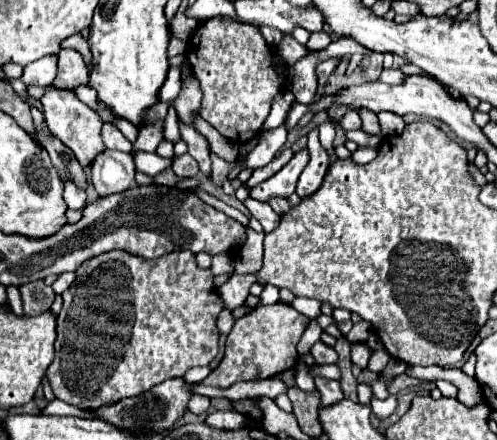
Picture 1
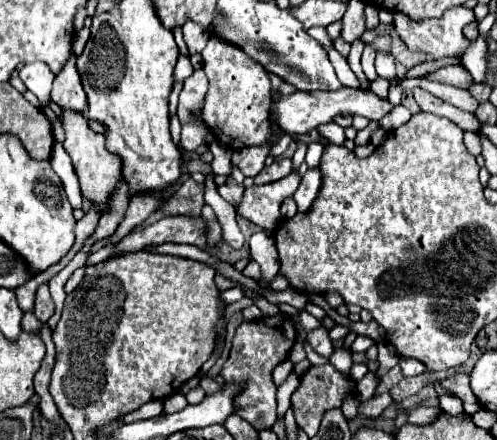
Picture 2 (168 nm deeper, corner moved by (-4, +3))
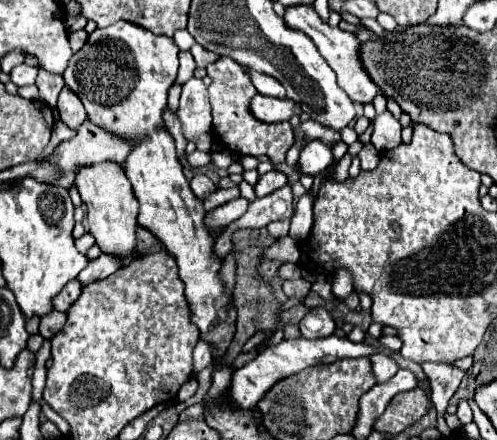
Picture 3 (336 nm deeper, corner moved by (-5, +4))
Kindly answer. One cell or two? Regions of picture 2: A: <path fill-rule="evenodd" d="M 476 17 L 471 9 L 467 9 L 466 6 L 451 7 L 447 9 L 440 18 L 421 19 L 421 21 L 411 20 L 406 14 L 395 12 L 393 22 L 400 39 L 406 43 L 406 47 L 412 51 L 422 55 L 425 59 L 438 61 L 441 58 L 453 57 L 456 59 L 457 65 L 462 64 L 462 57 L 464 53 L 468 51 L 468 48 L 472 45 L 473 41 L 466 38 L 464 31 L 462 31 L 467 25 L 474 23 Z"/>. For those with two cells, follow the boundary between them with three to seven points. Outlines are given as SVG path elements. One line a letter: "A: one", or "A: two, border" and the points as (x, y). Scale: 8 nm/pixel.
A: one

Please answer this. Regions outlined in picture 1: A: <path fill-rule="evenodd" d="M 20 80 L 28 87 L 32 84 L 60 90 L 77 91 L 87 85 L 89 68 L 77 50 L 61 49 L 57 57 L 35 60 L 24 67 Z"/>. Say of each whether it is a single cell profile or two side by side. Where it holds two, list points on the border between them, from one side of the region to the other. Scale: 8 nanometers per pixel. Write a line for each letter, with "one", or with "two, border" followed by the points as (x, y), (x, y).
A: two, border (57, 57), (57, 69), (51, 84)

